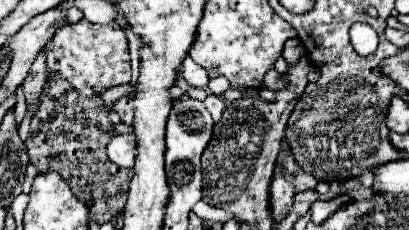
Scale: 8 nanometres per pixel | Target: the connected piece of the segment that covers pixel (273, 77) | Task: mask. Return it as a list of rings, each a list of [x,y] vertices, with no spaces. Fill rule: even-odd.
[[[271,69],[271,71],[265,75],[265,81],[263,81],[263,85],[265,85],[267,89],[281,91],[281,89],[285,89],[285,77],[283,77],[283,75],[279,75],[275,69]]]

